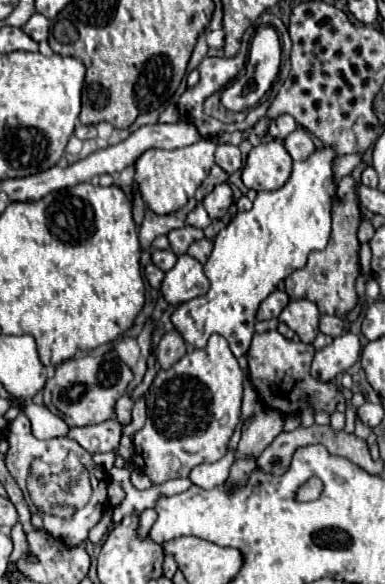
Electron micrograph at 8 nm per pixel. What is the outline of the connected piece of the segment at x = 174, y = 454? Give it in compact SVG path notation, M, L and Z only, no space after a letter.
M213 334L207 348L189 350L179 362L167 370L159 370L149 392L145 394L147 404L147 422L141 432L133 436L133 464L149 476L153 484L163 484L177 476L189 476L189 472L203 462L217 462L225 456L229 438L239 422L243 398L243 372L237 364L237 358L229 350L229 344L223 336Z

